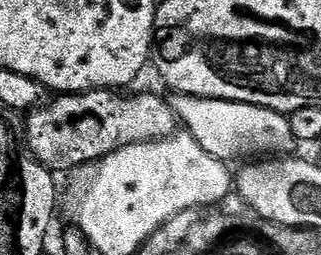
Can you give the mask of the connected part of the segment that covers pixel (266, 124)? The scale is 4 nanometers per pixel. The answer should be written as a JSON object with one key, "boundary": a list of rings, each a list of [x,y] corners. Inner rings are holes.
{"boundary":[[[179,93],[169,98],[172,111],[176,111],[181,128],[189,133],[208,155],[227,163],[243,159],[274,159],[295,152],[290,118],[268,107],[239,101],[221,101],[211,97],[193,97]]]}

